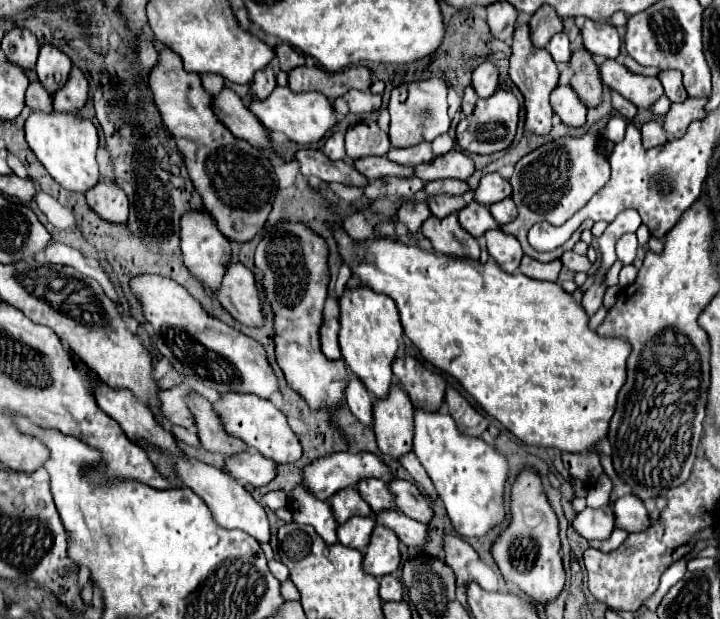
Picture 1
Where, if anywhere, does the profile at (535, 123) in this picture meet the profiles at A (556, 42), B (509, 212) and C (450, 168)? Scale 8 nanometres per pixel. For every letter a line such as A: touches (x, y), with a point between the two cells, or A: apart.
A: touches (551, 56)
B: apart
C: apart

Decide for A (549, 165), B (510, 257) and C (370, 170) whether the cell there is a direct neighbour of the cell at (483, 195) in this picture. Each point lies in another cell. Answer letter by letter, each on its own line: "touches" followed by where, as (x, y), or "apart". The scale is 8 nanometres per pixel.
A: touches (512, 188)
B: apart
C: apart

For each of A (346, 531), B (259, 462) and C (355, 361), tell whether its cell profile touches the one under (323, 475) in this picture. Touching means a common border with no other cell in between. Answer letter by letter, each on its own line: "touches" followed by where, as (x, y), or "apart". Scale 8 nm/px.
A: apart
B: apart
C: apart

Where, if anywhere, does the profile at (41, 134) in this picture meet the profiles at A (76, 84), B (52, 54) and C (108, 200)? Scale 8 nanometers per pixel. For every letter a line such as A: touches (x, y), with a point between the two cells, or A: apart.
A: touches (63, 111)
B: apart
C: touches (92, 186)

